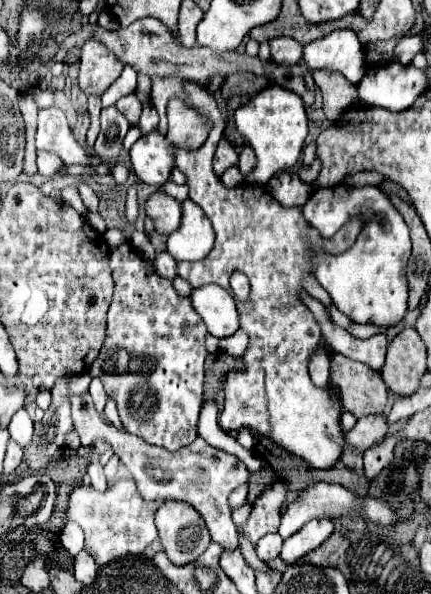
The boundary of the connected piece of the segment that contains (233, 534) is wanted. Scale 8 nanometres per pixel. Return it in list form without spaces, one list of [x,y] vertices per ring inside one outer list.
[[[79,394],[69,398],[71,404],[71,416],[73,416],[73,426],[81,436],[83,446],[91,446],[97,438],[105,438],[113,452],[119,456],[119,460],[127,466],[127,470],[133,474],[137,482],[137,490],[145,500],[181,500],[199,510],[203,516],[213,542],[221,544],[227,552],[233,552],[237,548],[237,528],[231,520],[231,508],[229,508],[229,494],[245,484],[249,480],[249,470],[247,466],[237,458],[231,456],[223,450],[217,450],[203,442],[203,438],[197,438],[193,444],[181,448],[179,452],[169,452],[159,446],[151,446],[143,442],[141,438],[113,428],[93,406],[91,394]]]

